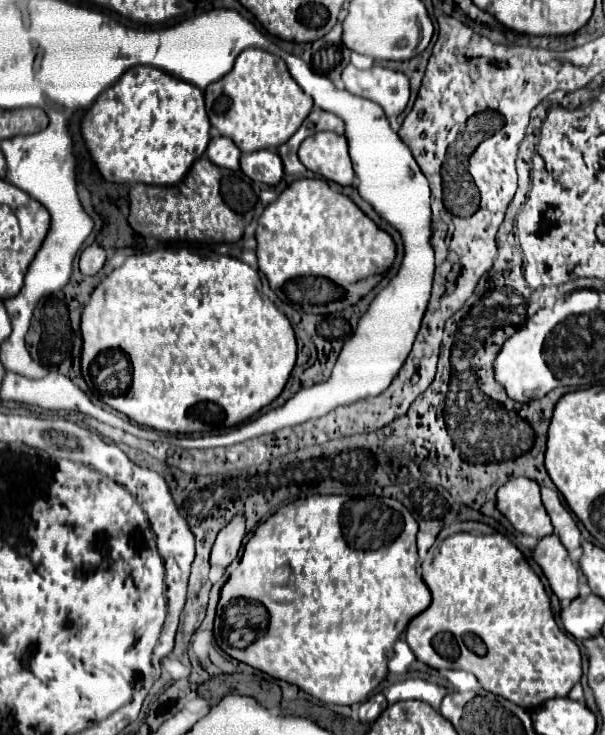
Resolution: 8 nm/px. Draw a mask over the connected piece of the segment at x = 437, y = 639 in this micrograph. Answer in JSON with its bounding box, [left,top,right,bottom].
[405,532,581,712]

